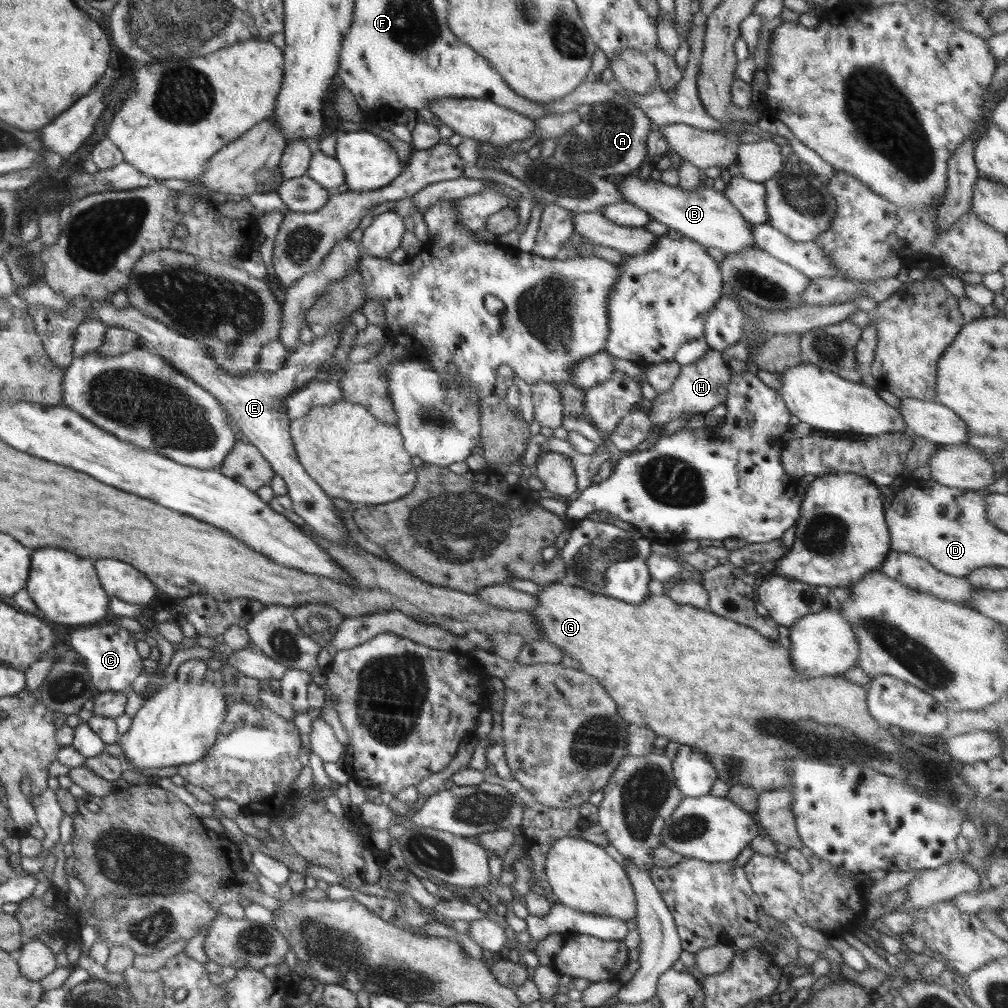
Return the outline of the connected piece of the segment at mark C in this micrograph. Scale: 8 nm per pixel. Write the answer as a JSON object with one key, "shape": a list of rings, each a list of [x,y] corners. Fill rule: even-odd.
{"shape":[[[114,622],[106,626],[74,630],[70,638],[72,638],[70,646],[84,660],[98,693],[126,691],[136,680],[136,676],[140,676],[140,672],[143,672],[143,659],[136,652],[136,640],[130,638],[130,632],[126,628],[116,626]]]}

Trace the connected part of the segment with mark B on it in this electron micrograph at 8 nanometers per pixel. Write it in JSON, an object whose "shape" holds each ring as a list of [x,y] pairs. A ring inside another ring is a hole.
{"shape":[[[636,174],[615,181],[621,196],[626,198],[626,203],[646,211],[654,221],[681,232],[688,239],[706,247],[720,248],[725,253],[757,248],[751,233],[752,224],[740,215],[724,193],[717,192],[714,188],[702,187],[698,192],[686,192],[679,186],[668,186],[661,181],[641,180]]]}

